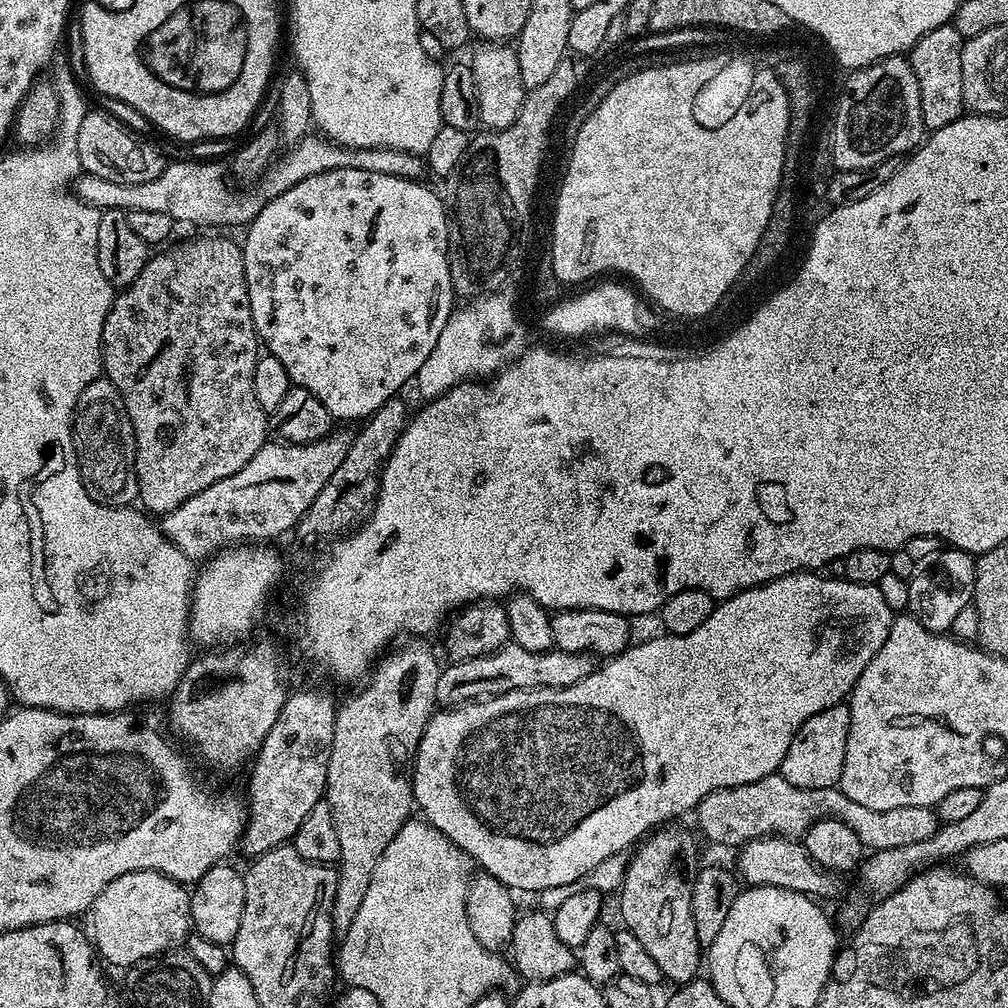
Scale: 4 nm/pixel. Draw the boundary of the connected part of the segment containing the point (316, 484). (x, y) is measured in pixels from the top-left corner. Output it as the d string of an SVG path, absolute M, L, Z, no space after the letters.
M333 430L309 444L266 442L230 478L206 486L194 498L186 498L182 506L163 513L158 527L164 537L193 562L203 562L213 554L245 542L272 542L275 536L297 527L318 494L330 482L330 474L338 470L352 436Z

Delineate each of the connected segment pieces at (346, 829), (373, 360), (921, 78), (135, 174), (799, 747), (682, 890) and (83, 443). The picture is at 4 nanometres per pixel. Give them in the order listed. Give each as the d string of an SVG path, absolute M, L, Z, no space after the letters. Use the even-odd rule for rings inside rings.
M416 638L407 642L409 644L404 644L401 648L393 647L385 651L375 661L374 671L363 685L365 688L354 693L344 705L340 704L336 709L326 799L332 807L340 847L336 898L332 911L333 929L340 934L347 932L350 922L354 922L354 914L358 914L358 906L362 906L362 898L366 898L370 878L374 878L374 866L378 866L378 858L382 858L386 846L394 842L394 834L402 830L402 826L408 823L414 812L414 761L420 749L420 742L424 739L426 726L438 704L436 691L442 664L436 661L435 654L424 642Z
M339 168L323 172L317 176L298 182L298 186L290 186L256 215L251 224L247 225L242 243L242 259L244 261L244 284L248 288L248 301L252 311L252 321L256 327L256 335L267 351L278 360L286 370L289 381L295 387L304 388L328 413L333 421L363 421L380 409L400 391L404 383L415 377L416 371L422 366L434 344L438 340L442 328L446 326L454 309L454 293L450 278L450 212L430 189L424 184L402 176L387 176L377 172L367 172L357 168Z
M950 22L930 30L910 49L910 63L918 82L920 109L925 129L950 126L965 111L962 98L962 50L965 37L958 34Z
M90 110L78 126L74 141L74 151L79 167L89 176L106 178L115 184L145 184L158 174L162 174L166 157L148 140L135 136L128 128L123 128L112 116L104 112Z
M841 702L814 714L814 718L806 718L794 734L790 742L790 750L786 750L786 758L782 758L779 775L790 782L790 786L798 786L806 790L822 790L839 785L842 766L846 758L846 738L850 724L847 703Z
M668 830L649 835L639 845L640 853L631 857L618 892L620 916L624 919L623 927L633 932L638 942L646 946L646 954L658 962L663 979L683 986L702 972L702 945L698 942L692 913L692 882L698 868L698 848L696 852L690 833L664 831Z
M107 378L90 382L90 386L82 390L72 413L72 451L86 494L94 502L111 508L127 508L137 499L136 485L130 482L132 443L132 429L116 387Z

